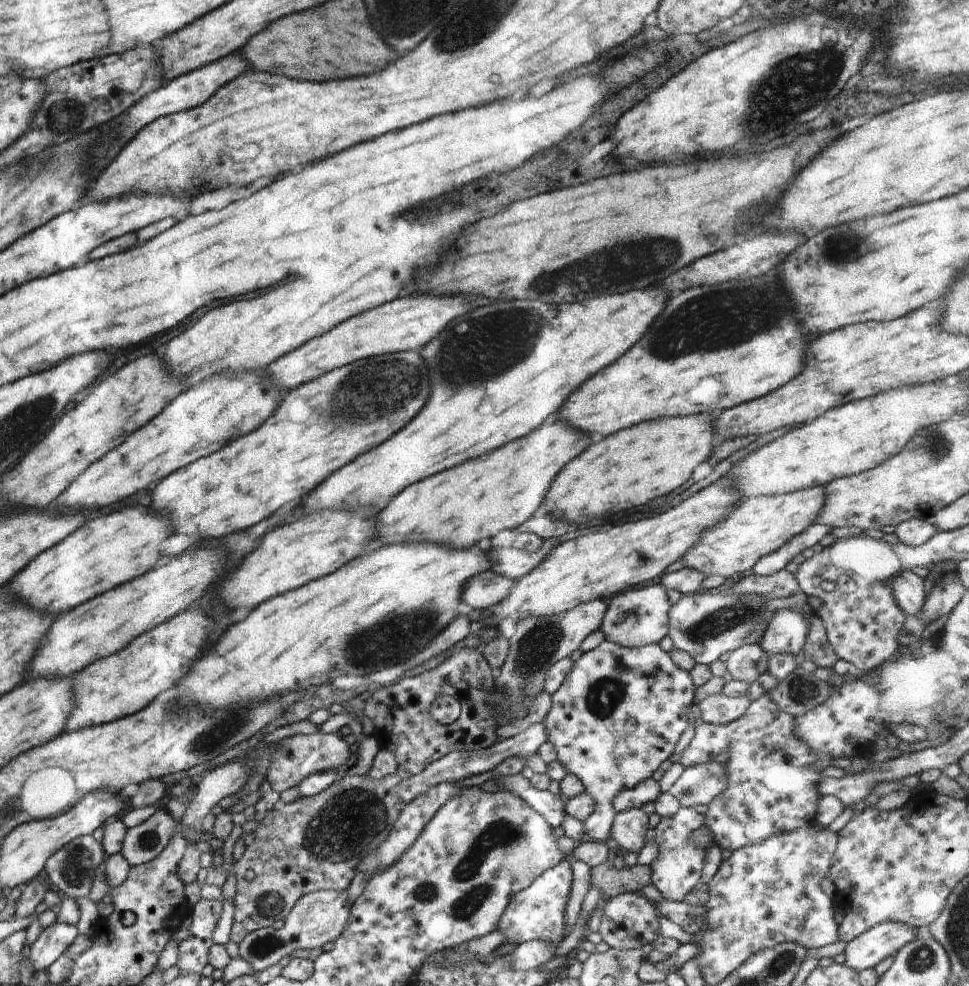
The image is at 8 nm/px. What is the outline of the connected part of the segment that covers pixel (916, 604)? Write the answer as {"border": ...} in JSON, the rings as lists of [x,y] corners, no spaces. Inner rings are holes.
{"border":[[[904,571],[891,580],[891,587],[898,606],[908,617],[913,617],[925,603],[924,579],[912,571]]]}

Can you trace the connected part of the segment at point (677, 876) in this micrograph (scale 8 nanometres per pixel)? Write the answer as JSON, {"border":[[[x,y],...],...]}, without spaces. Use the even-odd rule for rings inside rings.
{"border":[[[680,807],[674,816],[662,817],[655,827],[655,841],[659,846],[659,855],[651,862],[651,884],[654,884],[664,899],[682,901],[686,894],[696,886],[705,863],[706,850],[692,846],[693,832],[706,822],[706,815],[696,809]]]}

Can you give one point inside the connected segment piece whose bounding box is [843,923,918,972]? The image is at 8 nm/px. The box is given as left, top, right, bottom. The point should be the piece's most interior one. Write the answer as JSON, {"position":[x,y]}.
{"position":[866,950]}

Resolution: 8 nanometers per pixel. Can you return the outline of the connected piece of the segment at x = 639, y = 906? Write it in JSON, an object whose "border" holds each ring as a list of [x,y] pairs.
{"border":[[[622,893],[608,900],[604,906],[599,928],[602,940],[618,950],[641,949],[652,944],[660,935],[659,912],[656,905],[642,893]]]}

